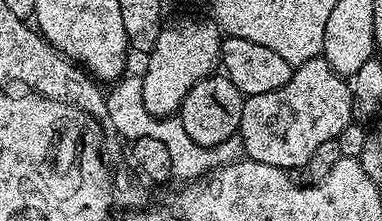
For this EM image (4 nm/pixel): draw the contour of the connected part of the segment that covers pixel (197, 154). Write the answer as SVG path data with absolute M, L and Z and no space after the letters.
M125 75L120 78L115 87L109 88L112 90L107 90L104 98L106 121L109 121L125 137L125 142L131 143L138 139L161 141L170 151L170 159L174 163L172 176L177 182L180 180L184 181L183 183L192 183L211 173L213 169L219 169L222 164L221 150L198 147L198 143L194 143L194 139L190 139L190 135L186 135L186 127L182 127L179 116L155 117L150 115L150 111L146 111L146 107L142 103L140 83L139 76Z

